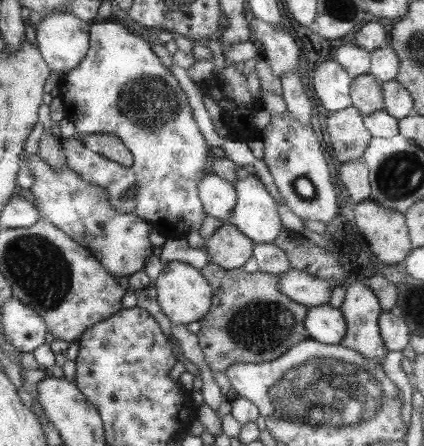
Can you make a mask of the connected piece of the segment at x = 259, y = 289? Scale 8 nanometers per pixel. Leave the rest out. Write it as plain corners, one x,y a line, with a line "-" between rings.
208,263
201,270
213,288
213,305
201,318
198,342
211,371
225,371
235,362
263,363
281,358
291,346
310,337
304,319
308,307
295,303
279,288
278,275
227,270

